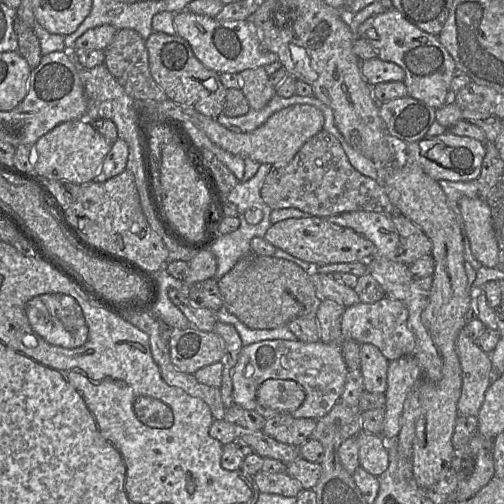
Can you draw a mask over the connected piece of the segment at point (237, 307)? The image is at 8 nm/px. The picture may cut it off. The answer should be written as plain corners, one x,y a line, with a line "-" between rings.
253,252
243,256
233,268
218,281
222,305
228,312
251,329
275,329
287,324
295,318
315,318
322,298
317,294
310,275
297,264
274,256
259,256

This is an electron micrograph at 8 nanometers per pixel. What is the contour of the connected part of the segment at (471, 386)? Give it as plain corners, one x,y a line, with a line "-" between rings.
465,327
457,337
456,350
462,370
461,395
457,404
458,416
478,416
485,392
491,384
491,357
468,336

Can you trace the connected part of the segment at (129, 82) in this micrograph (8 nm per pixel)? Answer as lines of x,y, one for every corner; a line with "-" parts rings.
135,30
117,31
104,50
104,65
135,102
163,102
168,99
164,90
151,75
146,41

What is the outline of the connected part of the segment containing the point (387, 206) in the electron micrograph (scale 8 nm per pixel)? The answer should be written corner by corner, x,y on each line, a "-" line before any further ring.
323,129
311,137
289,163
272,166
260,194
272,210
297,208
312,216
326,217
354,211
389,216
396,213
383,184
358,172
349,162
337,138

